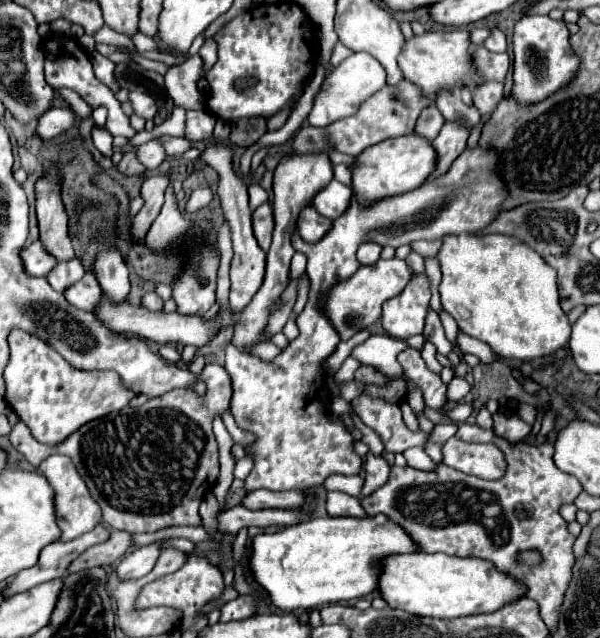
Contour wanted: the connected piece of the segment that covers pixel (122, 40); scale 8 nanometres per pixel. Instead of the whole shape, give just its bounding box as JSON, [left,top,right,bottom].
[94,25,135,49]

